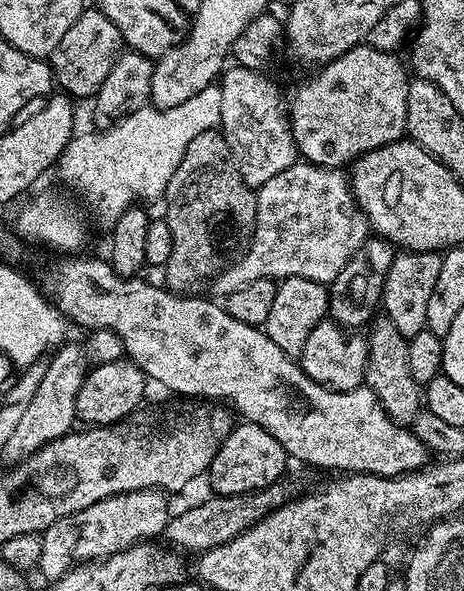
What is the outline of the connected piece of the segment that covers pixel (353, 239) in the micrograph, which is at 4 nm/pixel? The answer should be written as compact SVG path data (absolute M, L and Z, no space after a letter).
M299 162L288 166L288 170L280 170L276 178L268 178L268 182L264 182L262 187L257 189L256 195L258 209L254 235L250 237L245 251L237 257L238 264L231 263L213 277L215 297L231 296L236 290L257 280L281 282L288 276L308 278L317 284L329 286L368 239L366 217L354 201L354 194L350 191L350 181L345 171Z

